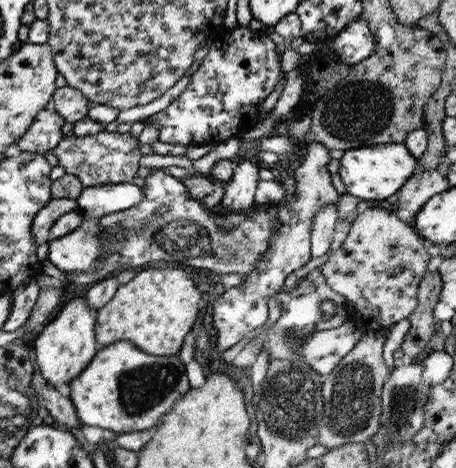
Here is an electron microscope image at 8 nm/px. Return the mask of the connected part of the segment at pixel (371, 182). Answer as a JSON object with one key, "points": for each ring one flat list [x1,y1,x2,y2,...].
{"points":[[379,143,375,146,344,151,339,173,347,193,363,200,386,200,418,172,418,159,407,150,405,143]]}

